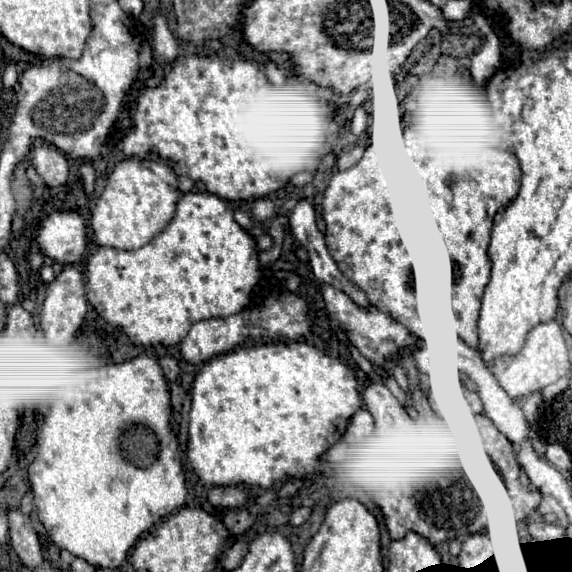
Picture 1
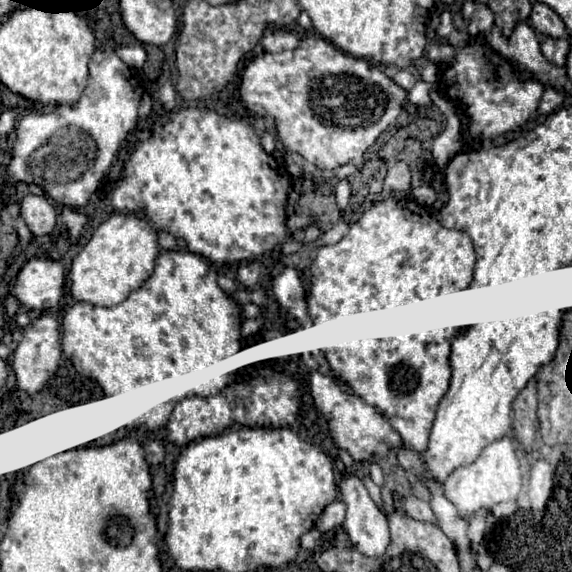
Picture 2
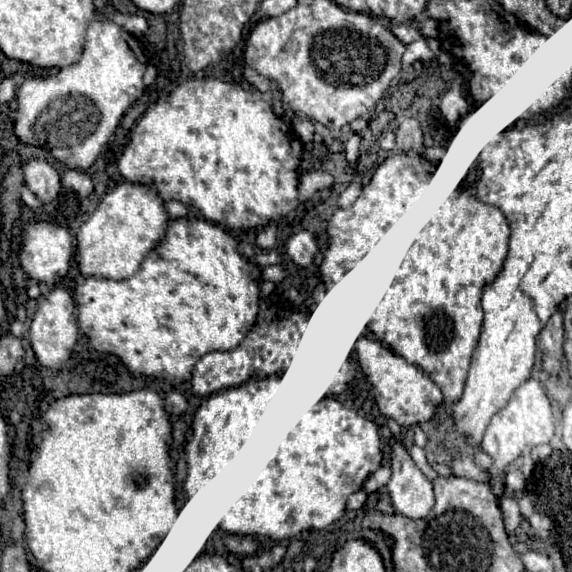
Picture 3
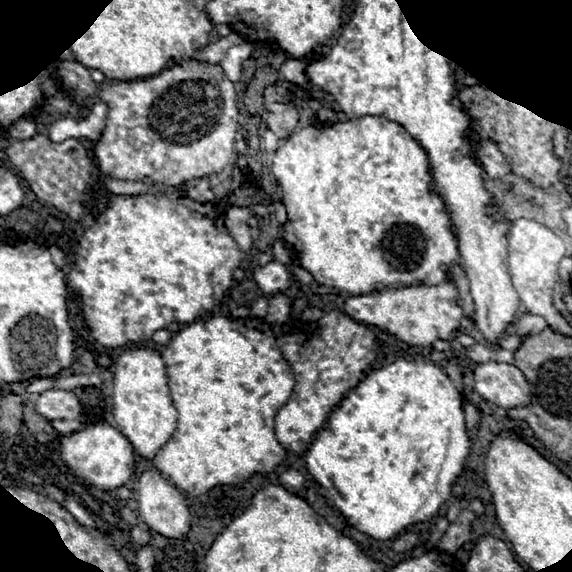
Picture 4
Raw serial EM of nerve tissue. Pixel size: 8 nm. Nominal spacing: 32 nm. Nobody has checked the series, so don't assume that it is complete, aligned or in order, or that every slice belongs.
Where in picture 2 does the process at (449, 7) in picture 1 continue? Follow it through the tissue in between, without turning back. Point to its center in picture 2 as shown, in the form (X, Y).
(419, 96)

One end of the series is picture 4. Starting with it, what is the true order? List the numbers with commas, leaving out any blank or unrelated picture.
4, 3, 2, 1

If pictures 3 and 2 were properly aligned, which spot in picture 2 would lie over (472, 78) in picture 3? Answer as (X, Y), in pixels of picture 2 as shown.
(464, 121)

